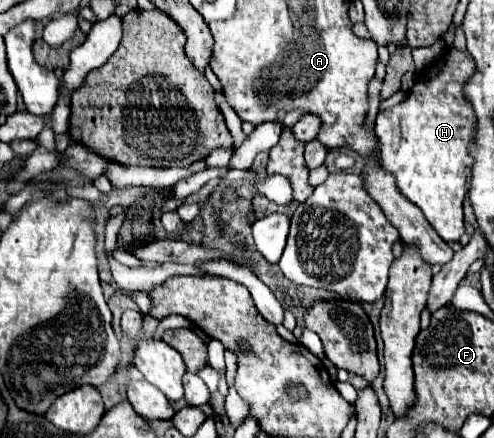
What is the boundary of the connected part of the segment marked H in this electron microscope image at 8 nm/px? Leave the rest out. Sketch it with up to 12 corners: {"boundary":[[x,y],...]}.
{"boundary":[[447,50],[377,114],[379,164],[445,242],[465,232],[475,62]]}

